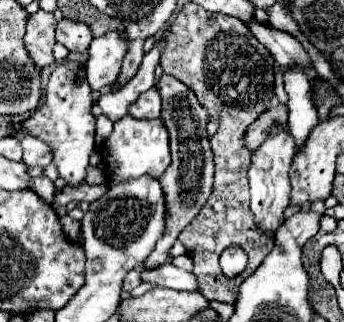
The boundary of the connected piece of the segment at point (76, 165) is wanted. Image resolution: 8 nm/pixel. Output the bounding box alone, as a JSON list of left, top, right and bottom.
[22,62,96,184]

